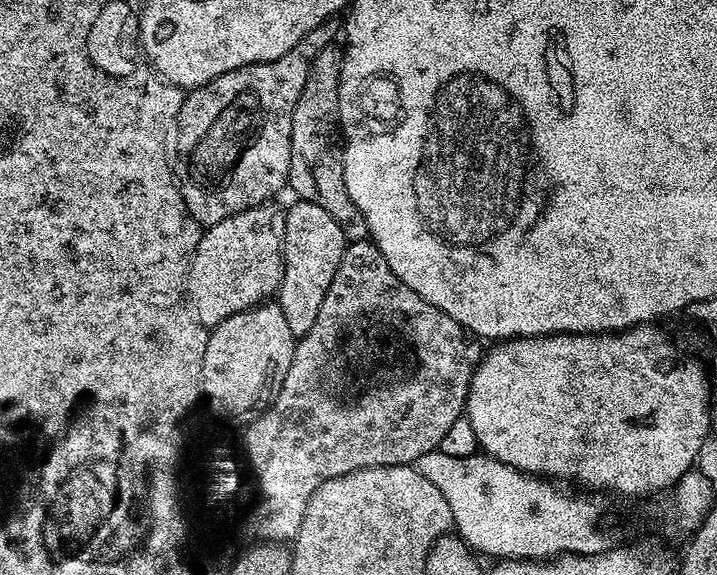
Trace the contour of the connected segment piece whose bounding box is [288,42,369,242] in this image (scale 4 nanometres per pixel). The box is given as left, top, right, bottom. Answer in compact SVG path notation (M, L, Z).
M339 43L327 44L308 64L306 82L294 106L293 122L290 133L290 170L288 184L297 193L299 199L314 202L314 206L322 206L334 222L342 230L345 241L369 239L366 218L362 218L362 210L350 198L350 190L346 190L346 174L344 173L344 146L342 143L342 129L340 126L340 75L344 65L344 48Z

